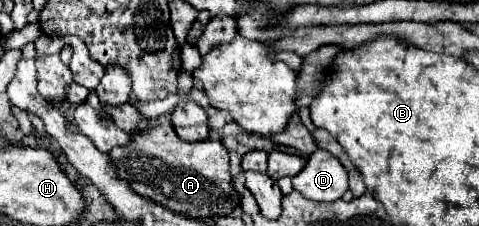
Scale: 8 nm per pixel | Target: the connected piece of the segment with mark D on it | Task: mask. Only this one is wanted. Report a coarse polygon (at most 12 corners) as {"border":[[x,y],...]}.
{"border":[[317,149],[293,187],[311,201],[349,189],[337,157]]}

